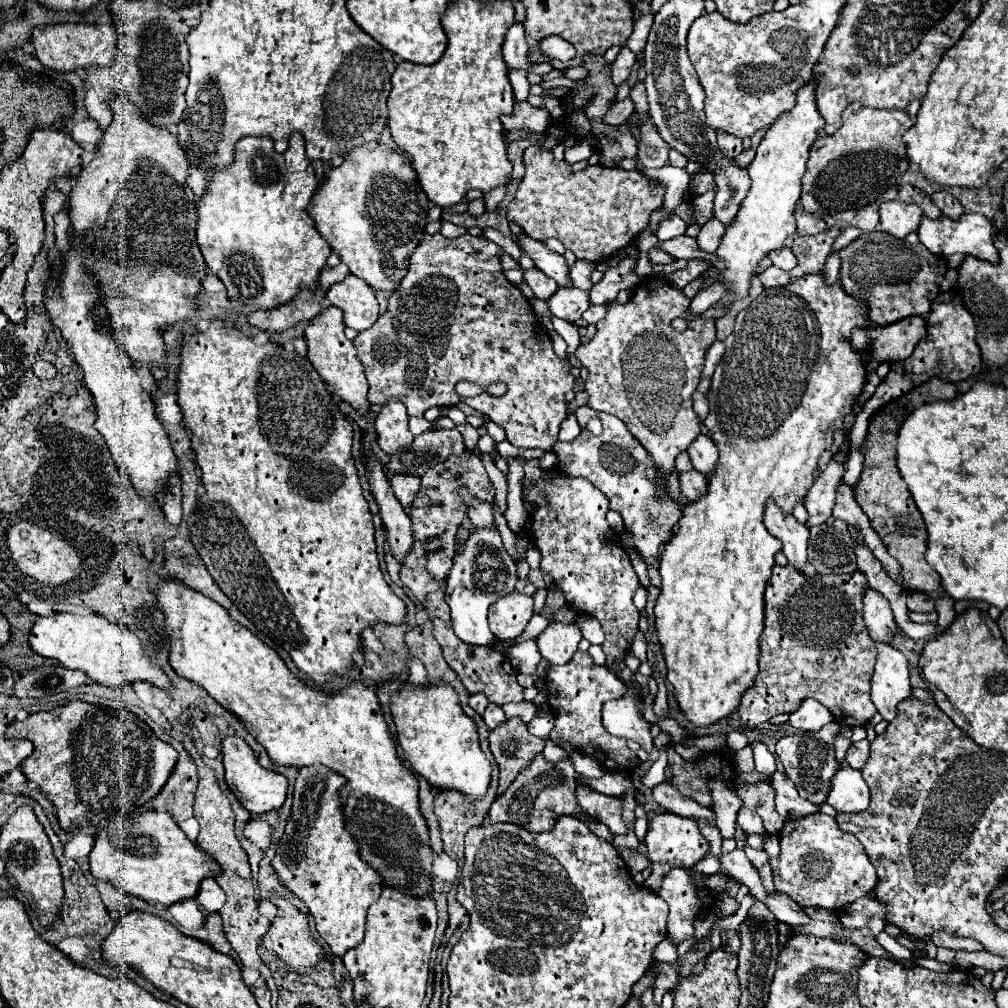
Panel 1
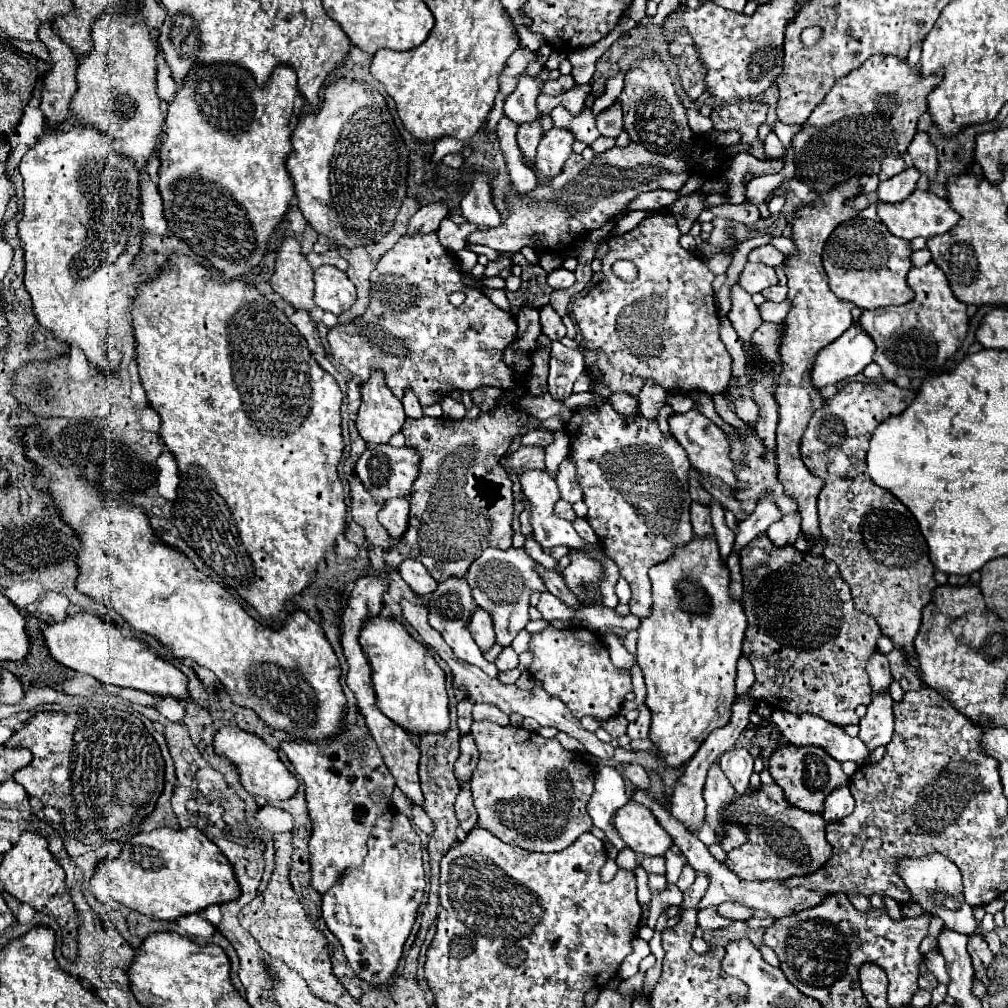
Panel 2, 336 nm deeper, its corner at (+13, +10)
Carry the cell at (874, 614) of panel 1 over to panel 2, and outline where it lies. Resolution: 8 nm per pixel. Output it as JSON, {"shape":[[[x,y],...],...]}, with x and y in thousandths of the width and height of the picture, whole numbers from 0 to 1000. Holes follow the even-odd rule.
{"shape":[[[867,647],[861,661],[859,661],[859,667],[863,671],[863,681],[865,681],[865,687],[881,687],[881,681],[885,679],[885,671],[883,671],[883,663],[881,663],[881,653]]]}

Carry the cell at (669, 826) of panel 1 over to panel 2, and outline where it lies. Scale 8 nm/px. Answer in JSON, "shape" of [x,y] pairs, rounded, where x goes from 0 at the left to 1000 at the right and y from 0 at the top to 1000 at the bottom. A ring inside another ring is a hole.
{"shape":[[[623,796],[611,804],[609,819],[621,839],[639,849],[659,849],[667,839],[667,831],[657,823],[657,819],[647,812],[647,806],[631,796]]]}

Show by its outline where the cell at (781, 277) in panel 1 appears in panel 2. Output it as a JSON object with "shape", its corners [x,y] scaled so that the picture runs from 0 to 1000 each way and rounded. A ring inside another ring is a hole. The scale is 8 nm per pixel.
{"shape":[[[740,260],[736,272],[734,272],[734,284],[742,290],[742,292],[750,292],[756,290],[758,286],[766,284],[772,280],[772,272],[768,266],[760,264],[760,262],[746,262]]]}

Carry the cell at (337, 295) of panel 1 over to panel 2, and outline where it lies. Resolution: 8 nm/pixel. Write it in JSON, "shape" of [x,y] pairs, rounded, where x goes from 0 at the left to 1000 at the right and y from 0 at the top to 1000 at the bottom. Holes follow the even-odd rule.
{"shape":[[[317,264],[312,268],[312,302],[319,308],[325,308],[329,312],[343,310],[353,296],[351,282],[345,278],[343,270],[335,268],[333,264]]]}

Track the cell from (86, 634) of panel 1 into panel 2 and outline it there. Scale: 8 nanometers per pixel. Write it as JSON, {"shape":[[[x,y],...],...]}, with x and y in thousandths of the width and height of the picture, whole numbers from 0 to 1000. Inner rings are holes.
{"shape":[[[79,607],[67,611],[63,617],[54,617],[44,621],[42,627],[54,655],[71,663],[73,667],[87,669],[103,679],[133,683],[153,690],[171,690],[188,696],[185,685],[187,673],[171,657],[159,653],[157,647],[145,641],[141,635],[133,631],[123,631],[113,619],[103,617],[99,611]]]}

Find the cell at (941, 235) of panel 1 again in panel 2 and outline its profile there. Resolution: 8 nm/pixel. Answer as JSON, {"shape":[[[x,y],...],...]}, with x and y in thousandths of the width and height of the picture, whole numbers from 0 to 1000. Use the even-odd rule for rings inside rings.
{"shape":[[[907,188],[899,198],[891,200],[891,202],[881,202],[881,200],[871,200],[871,214],[873,218],[879,222],[879,226],[883,228],[883,232],[897,236],[897,238],[905,238],[905,236],[925,236],[931,232],[940,230],[944,224],[950,222],[950,212],[942,206],[942,202],[937,196],[931,196],[929,192],[923,192],[921,188]]]}

